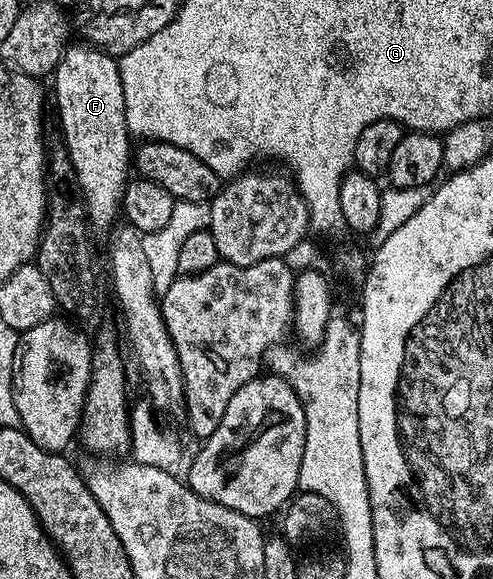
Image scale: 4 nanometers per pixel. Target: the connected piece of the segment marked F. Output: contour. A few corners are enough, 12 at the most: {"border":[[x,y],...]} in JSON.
{"border":[[65,47],[56,112],[89,225],[108,230],[130,179],[117,57]]}

